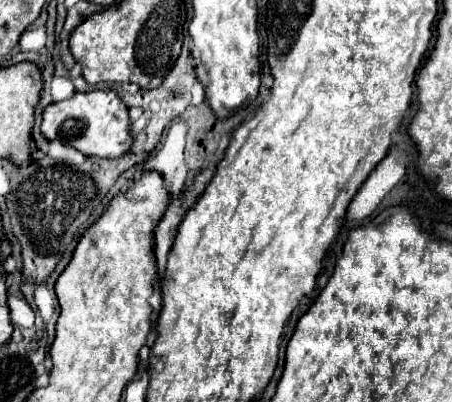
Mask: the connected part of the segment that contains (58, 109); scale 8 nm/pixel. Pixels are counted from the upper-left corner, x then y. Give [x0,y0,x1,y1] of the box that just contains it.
[41,89,133,159]

